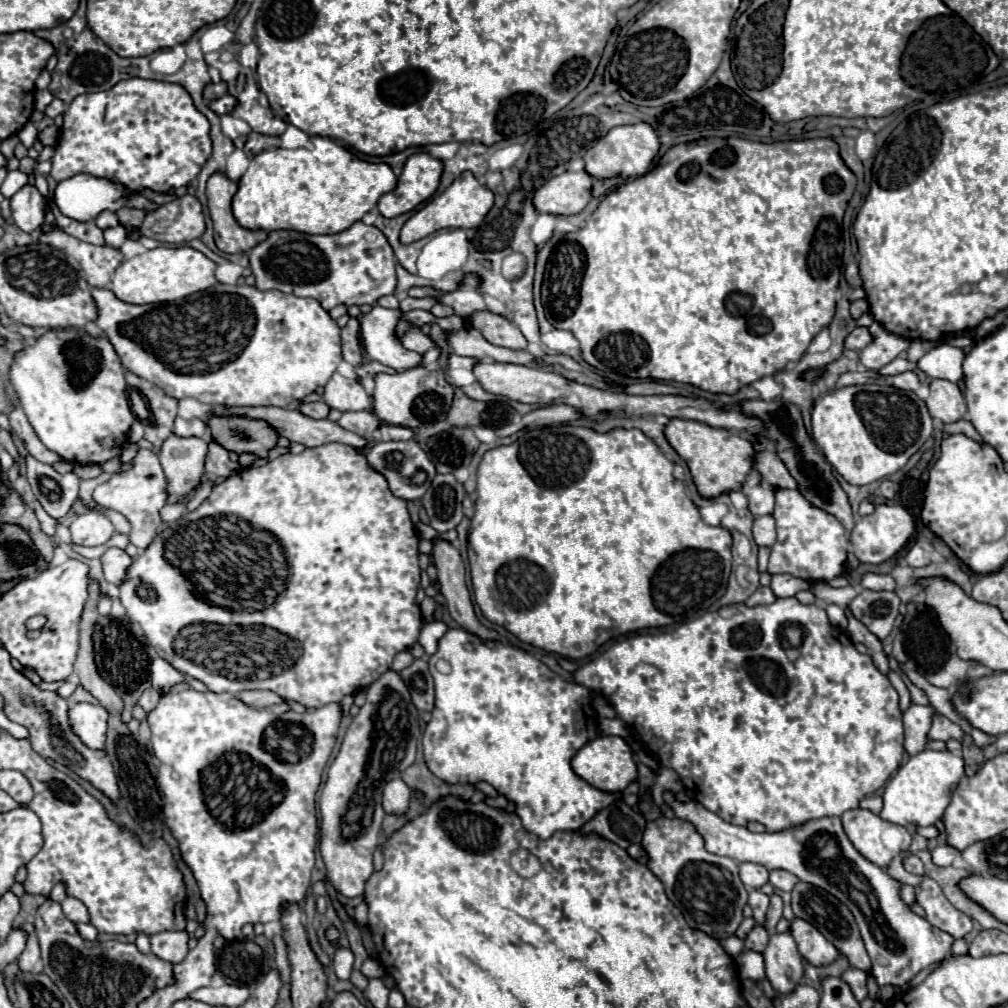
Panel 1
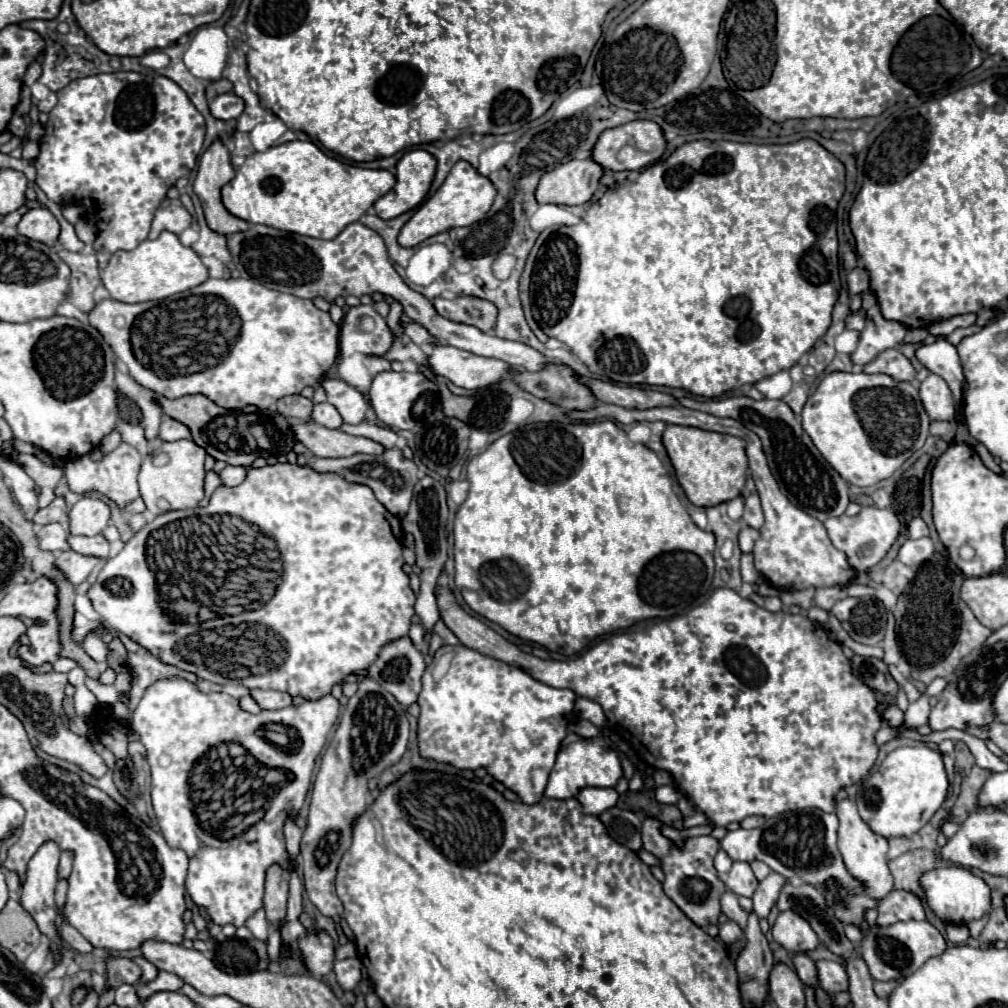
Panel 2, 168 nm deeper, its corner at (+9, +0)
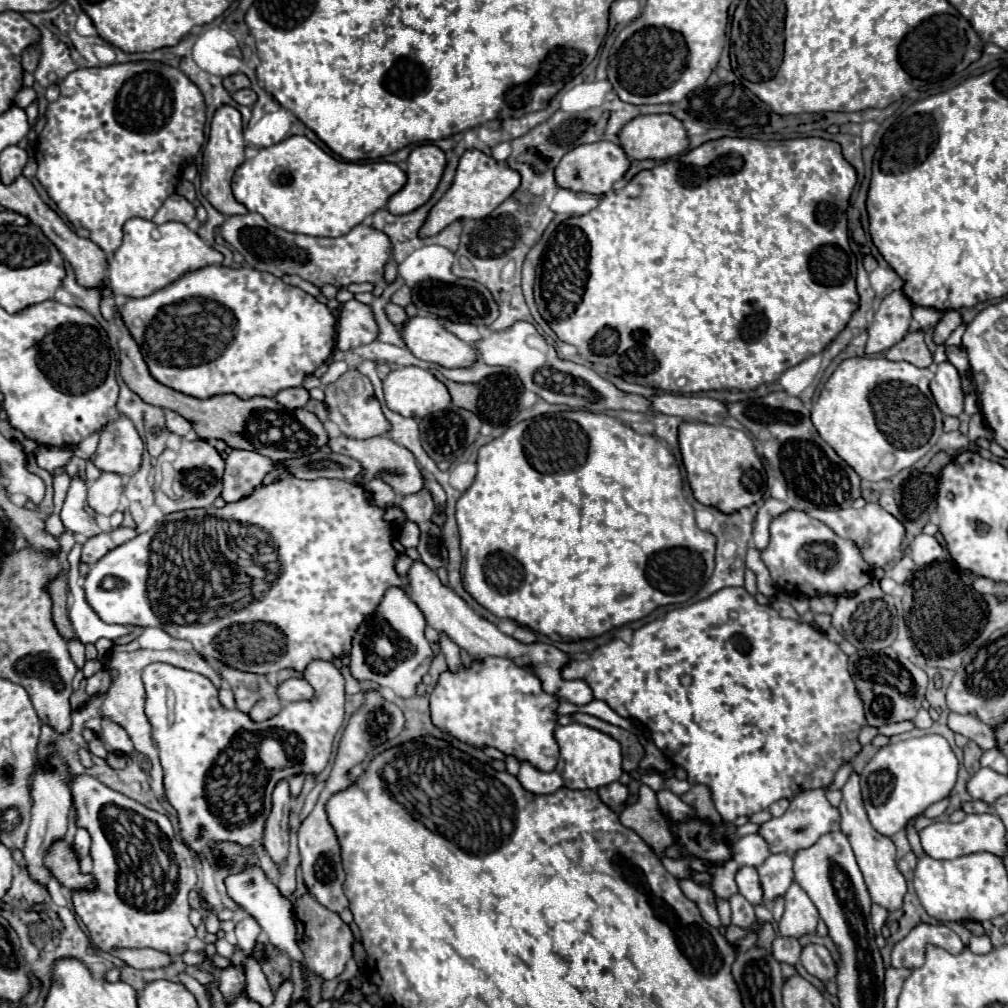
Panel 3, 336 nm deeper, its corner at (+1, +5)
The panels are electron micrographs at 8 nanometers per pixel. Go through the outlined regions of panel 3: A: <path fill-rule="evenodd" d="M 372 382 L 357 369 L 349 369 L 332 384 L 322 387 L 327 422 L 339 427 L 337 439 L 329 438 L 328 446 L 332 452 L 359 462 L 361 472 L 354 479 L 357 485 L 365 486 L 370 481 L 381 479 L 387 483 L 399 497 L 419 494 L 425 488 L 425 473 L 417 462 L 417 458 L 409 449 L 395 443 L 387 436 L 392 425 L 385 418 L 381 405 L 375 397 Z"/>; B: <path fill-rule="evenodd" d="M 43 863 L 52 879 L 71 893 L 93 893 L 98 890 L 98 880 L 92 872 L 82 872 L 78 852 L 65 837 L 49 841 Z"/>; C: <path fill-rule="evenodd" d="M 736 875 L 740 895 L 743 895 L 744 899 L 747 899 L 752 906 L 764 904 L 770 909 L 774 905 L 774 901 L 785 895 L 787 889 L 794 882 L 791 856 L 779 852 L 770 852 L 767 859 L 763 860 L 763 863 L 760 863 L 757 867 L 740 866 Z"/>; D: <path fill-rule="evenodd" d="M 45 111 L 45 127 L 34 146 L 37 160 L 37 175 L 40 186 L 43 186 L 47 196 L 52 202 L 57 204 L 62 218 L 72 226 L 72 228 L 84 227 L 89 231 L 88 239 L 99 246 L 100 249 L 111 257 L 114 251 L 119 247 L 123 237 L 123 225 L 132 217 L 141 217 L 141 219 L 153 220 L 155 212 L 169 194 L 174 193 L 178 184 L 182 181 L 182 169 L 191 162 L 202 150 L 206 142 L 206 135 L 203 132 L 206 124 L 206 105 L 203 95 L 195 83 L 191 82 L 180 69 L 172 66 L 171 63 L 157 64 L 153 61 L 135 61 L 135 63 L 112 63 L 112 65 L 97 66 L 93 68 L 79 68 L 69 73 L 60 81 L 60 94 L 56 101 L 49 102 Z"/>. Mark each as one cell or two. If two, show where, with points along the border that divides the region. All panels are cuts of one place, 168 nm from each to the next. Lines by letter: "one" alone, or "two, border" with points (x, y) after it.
A: two, border (339, 434), (342, 433), (349, 438), (360, 439), (386, 435)
B: one
C: two, border (756, 867), (759, 885), (762, 888), (762, 901), (764, 903)
D: one

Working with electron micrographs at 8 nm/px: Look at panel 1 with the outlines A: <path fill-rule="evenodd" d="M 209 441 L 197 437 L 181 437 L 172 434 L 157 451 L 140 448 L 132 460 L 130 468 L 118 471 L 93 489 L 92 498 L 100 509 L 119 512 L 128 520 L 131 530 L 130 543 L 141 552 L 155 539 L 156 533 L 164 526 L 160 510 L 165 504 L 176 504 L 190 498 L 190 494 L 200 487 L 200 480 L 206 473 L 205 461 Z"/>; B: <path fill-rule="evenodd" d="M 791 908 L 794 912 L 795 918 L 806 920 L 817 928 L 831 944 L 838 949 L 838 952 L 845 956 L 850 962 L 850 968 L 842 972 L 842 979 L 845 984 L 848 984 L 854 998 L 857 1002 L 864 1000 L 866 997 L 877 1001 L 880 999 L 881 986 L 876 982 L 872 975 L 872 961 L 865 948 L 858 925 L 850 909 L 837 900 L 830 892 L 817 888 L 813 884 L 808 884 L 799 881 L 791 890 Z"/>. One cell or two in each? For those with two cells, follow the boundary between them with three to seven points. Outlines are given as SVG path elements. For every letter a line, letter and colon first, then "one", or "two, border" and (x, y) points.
A: two, border (157, 451), (157, 458), (165, 480), (165, 500), (167, 502)
B: two, border (850, 967), (853, 966), (860, 969), (865, 974), (868, 996)

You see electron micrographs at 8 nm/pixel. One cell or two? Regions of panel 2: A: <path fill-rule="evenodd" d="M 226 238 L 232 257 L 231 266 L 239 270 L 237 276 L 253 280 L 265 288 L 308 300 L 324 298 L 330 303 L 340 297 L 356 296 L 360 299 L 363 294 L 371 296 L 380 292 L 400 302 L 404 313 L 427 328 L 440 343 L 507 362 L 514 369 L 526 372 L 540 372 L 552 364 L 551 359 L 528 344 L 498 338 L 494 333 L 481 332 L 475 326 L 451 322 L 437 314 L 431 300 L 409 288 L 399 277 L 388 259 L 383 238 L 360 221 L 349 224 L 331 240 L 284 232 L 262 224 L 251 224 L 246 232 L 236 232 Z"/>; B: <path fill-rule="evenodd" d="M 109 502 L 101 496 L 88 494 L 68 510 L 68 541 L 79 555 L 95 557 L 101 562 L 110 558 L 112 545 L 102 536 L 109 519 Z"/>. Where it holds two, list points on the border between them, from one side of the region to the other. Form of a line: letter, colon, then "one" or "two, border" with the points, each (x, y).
A: one
B: two, border (69, 534), (89, 536), (101, 534)

